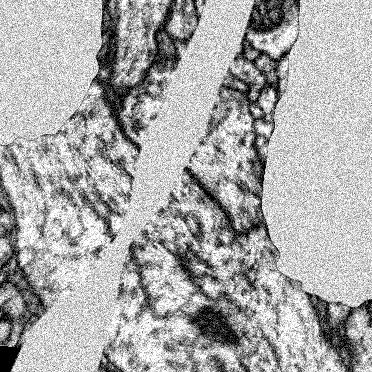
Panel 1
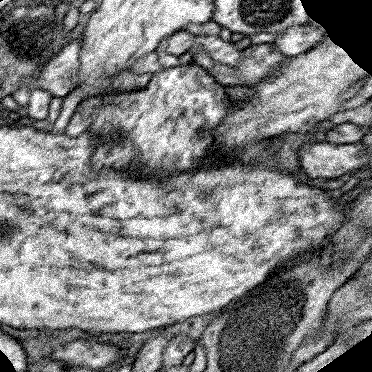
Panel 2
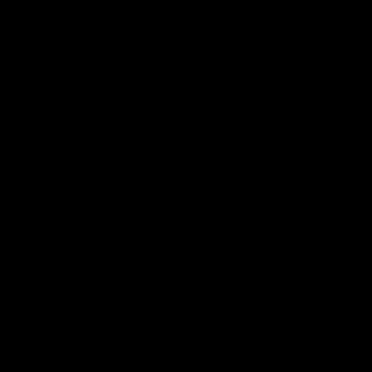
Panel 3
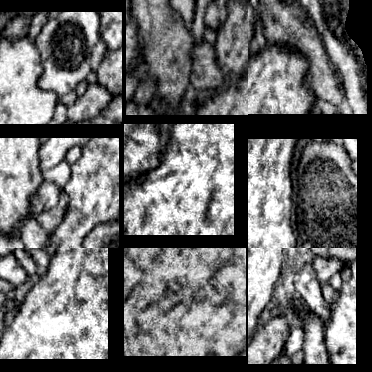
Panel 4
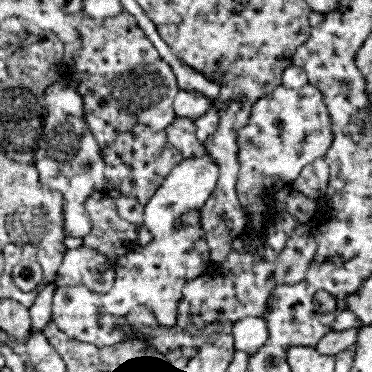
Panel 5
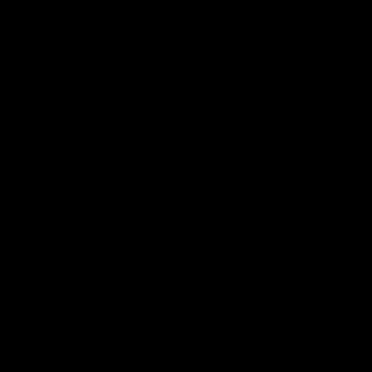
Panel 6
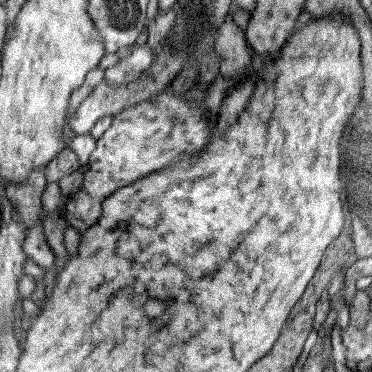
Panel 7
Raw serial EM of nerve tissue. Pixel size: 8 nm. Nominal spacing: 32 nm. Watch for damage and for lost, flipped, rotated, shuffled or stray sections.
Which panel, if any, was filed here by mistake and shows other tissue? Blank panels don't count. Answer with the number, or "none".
5

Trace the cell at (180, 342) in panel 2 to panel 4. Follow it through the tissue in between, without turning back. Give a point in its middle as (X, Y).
(305, 281)

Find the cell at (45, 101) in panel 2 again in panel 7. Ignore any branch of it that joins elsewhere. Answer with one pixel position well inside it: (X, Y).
(36, 249)

